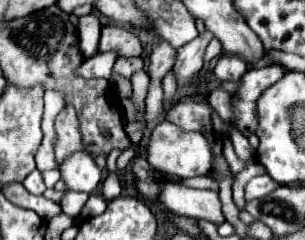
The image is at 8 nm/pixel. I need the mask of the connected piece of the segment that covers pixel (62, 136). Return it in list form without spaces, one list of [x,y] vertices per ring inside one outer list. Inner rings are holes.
[[[64,106],[62,112],[56,116],[54,122],[54,132],[56,132],[56,140],[54,140],[54,154],[56,154],[56,162],[58,166],[62,164],[62,160],[66,160],[70,154],[74,152],[84,152],[84,142],[80,136],[80,122],[76,116],[76,110],[72,110],[70,106]]]

